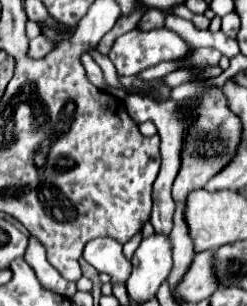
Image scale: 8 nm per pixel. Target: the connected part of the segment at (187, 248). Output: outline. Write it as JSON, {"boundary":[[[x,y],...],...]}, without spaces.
{"boundary":[[[177,202],[175,216],[173,216],[173,230],[169,234],[169,240],[171,240],[171,246],[173,246],[173,250],[171,250],[173,270],[167,278],[167,282],[181,282],[187,268],[193,262],[193,256],[195,256],[191,236],[187,234],[187,222],[183,220],[183,202]]]}

